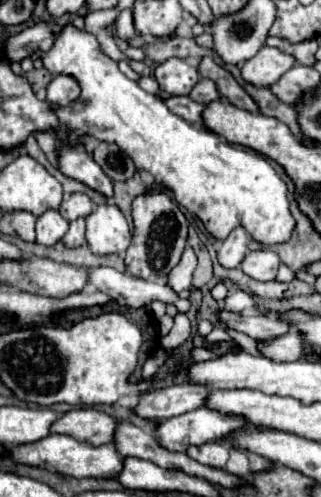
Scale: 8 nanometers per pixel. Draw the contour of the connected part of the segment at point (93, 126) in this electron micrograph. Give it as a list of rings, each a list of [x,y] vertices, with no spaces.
[[[68,25],[68,27],[58,35],[54,47],[52,47],[48,53],[40,53],[40,59],[44,61],[44,67],[46,67],[52,75],[72,75],[72,77],[80,83],[80,87],[82,87],[82,95],[80,95],[78,103],[74,103],[74,105],[84,105],[84,107],[62,107],[62,109],[60,109],[60,121],[62,121],[66,127],[78,131],[80,135],[90,135],[90,137],[96,137],[96,139],[106,141],[106,143],[110,143],[110,141],[116,143],[124,153],[128,153],[128,157],[134,161],[134,165],[136,165],[138,169],[144,169],[144,171],[152,173],[152,175],[156,177],[156,183],[158,183],[158,185],[170,189],[172,195],[174,195],[174,199],[176,199],[184,209],[188,209],[190,213],[194,213],[194,215],[204,223],[206,231],[208,231],[214,239],[224,241],[236,227],[244,227],[244,229],[248,231],[248,235],[250,235],[254,241],[258,241],[260,245],[278,245],[278,243],[286,243],[286,241],[292,237],[292,231],[294,231],[294,227],[296,227],[296,221],[294,221],[292,213],[290,213],[288,185],[286,185],[286,181],[278,175],[278,171],[272,167],[272,163],[270,163],[264,155],[258,155],[258,153],[252,153],[252,151],[246,151],[246,149],[238,149],[238,147],[234,147],[234,145],[230,145],[230,143],[224,143],[224,141],[220,141],[220,137],[218,137],[216,133],[212,133],[212,131],[208,131],[208,129],[200,129],[200,127],[196,127],[196,125],[184,121],[182,117],[174,115],[160,99],[156,99],[152,93],[146,93],[144,89],[140,89],[136,81],[130,81],[130,79],[118,69],[116,61],[112,61],[108,55],[104,55],[104,53],[100,51],[96,37],[90,35],[90,33],[86,33],[86,31],[80,31],[80,29],[72,27],[72,25]]]

